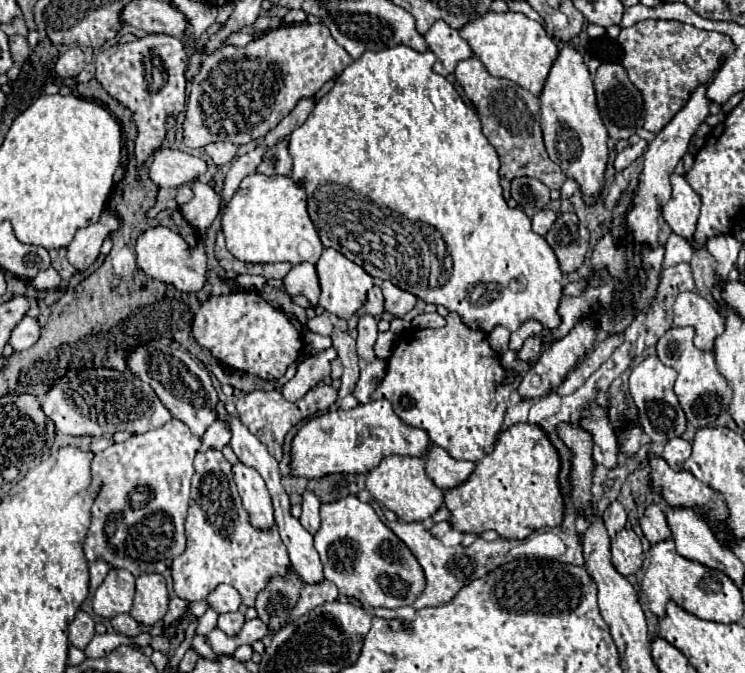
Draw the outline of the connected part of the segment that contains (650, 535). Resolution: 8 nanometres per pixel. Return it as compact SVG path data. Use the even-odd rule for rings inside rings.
M649 505L641 517L641 529L649 543L659 543L665 539L671 539L671 529L665 521L665 513L659 505Z

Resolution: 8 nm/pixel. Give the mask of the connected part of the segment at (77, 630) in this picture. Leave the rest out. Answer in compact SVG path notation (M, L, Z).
M79 611L75 615L75 619L73 619L73 623L69 625L69 641L71 641L71 645L77 647L77 649L85 649L89 645L89 641L93 639L93 635L95 635L93 619L87 613Z

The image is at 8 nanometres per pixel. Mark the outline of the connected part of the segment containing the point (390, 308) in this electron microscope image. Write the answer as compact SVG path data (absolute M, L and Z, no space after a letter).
M383 281L381 283L381 291L383 291L383 297L385 297L385 311L389 315L393 315L393 317L403 317L417 303L417 297L415 295L411 295L407 291L401 291L399 287L395 287L389 281Z

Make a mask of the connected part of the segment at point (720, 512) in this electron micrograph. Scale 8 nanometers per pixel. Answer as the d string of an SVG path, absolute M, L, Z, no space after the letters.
M653 459L651 467L653 467L653 473L651 473L653 489L663 495L667 505L673 505L673 507L701 505L725 529L723 519L727 517L727 509L725 509L725 501L717 491L709 489L687 471L679 471L679 473L673 471L663 459Z

